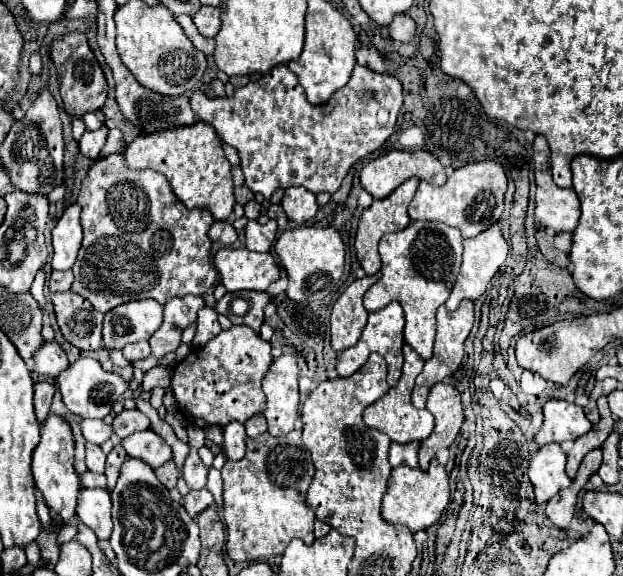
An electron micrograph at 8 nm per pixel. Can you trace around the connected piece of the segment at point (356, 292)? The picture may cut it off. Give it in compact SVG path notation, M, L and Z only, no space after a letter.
M380 274L364 276L362 280L352 282L344 294L336 300L330 316L330 334L332 334L332 348L336 352L342 352L350 346L354 346L368 320L368 312L362 306L364 292L380 280Z

